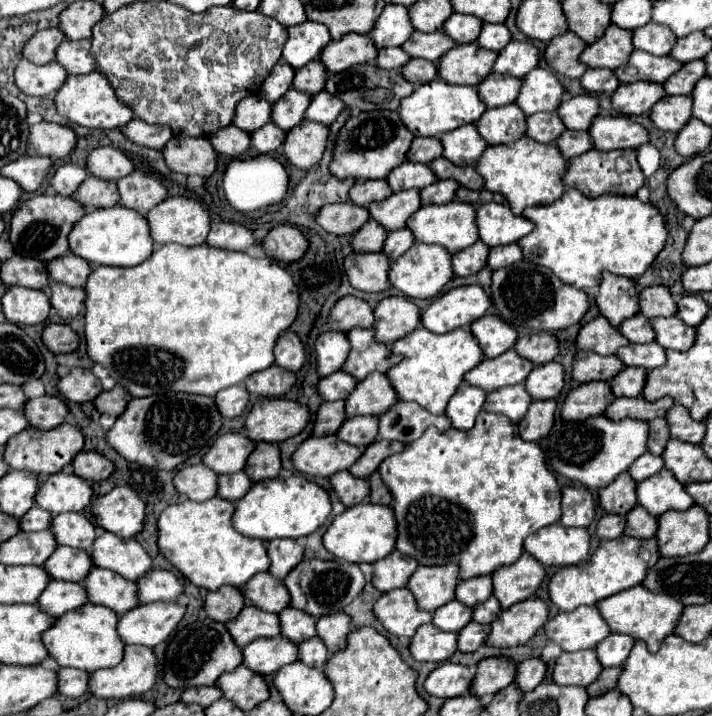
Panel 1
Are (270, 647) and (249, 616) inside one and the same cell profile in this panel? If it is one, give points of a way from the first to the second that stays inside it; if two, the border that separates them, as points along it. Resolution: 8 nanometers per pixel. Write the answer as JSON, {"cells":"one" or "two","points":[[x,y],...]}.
{"cells":"two","points":[[241,649],[244,648],[244,646],[250,644],[250,642],[257,640],[258,638],[273,638],[274,636],[280,635]]}

